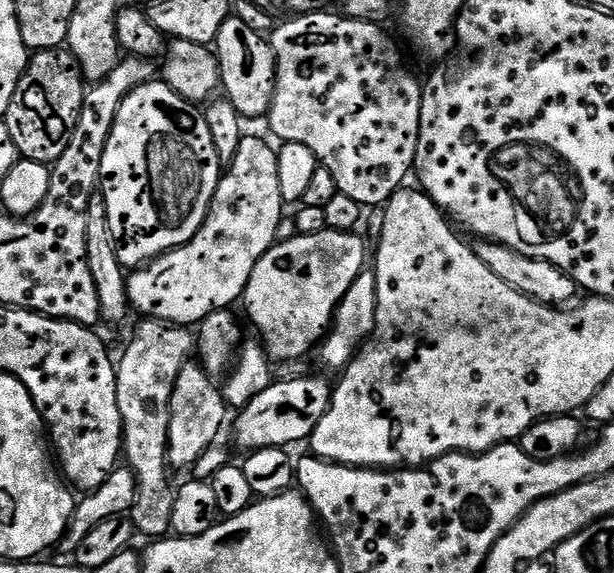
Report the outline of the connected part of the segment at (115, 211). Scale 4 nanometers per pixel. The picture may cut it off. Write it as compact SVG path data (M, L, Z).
M162 80L147 82L128 93L122 100L122 108L118 108L118 116L114 120L110 140L106 140L106 152L102 152L102 172L100 173L109 232L112 235L112 241L115 243L117 260L121 265L124 268L139 268L158 255L164 254L167 250L177 250L179 246L190 241L198 232L198 228L202 228L202 224L206 220L212 197L218 188L221 177L222 163L218 152L214 148L214 136L210 136L210 124L206 124L203 113L193 103L188 102L178 92L171 90Z

